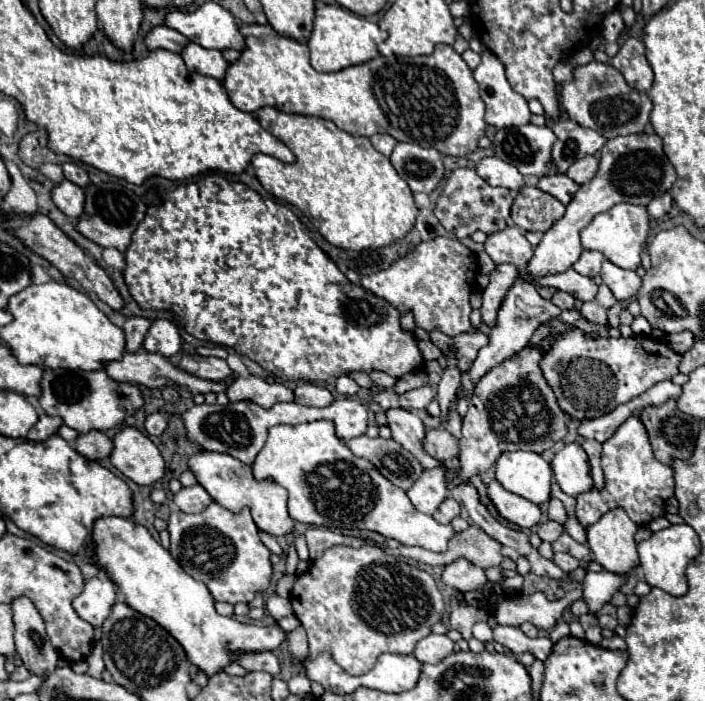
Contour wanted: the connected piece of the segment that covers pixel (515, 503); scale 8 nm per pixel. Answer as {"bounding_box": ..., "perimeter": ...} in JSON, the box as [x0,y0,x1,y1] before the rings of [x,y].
{"bounding_box":[489,480,541,528],"perimeter":[[[497,480],[489,484],[489,498],[503,518],[521,528],[533,528],[541,520],[541,510],[537,504],[531,504],[529,500],[523,500],[523,496],[507,492]]]}

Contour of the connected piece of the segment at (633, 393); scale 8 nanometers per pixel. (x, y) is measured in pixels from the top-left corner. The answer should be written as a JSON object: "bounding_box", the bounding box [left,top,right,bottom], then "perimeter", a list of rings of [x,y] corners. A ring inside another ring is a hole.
{"bounding_box":[541,330,681,420],"perimeter":[[[581,330],[561,334],[541,360],[541,370],[551,384],[559,406],[577,420],[605,416],[615,406],[637,398],[661,380],[677,374],[681,356],[663,340],[647,336],[633,338],[587,338]]]}

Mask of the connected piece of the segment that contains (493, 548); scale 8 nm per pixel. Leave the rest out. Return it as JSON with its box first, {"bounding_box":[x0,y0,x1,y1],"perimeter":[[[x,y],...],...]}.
{"bounding_box":[397,526,503,570],"perimeter":[[[469,526],[467,530],[455,534],[449,540],[449,550],[443,554],[429,552],[423,548],[409,548],[409,546],[399,546],[397,550],[399,550],[397,556],[413,558],[413,560],[429,564],[429,566],[447,566],[459,558],[465,558],[471,564],[487,570],[487,568],[499,566],[499,560],[503,558],[501,544],[497,540],[493,540],[491,536],[487,536],[477,526]]]}

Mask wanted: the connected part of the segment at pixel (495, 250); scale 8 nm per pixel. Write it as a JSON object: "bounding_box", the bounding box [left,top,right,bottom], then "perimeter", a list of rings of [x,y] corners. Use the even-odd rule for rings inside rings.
{"bounding_box":[485,226,533,268],"perimeter":[[[507,226],[505,230],[499,230],[499,232],[487,236],[485,252],[491,256],[491,260],[495,264],[511,262],[511,264],[523,268],[523,266],[527,266],[527,260],[531,260],[533,246],[527,242],[527,238],[515,226]]]}

